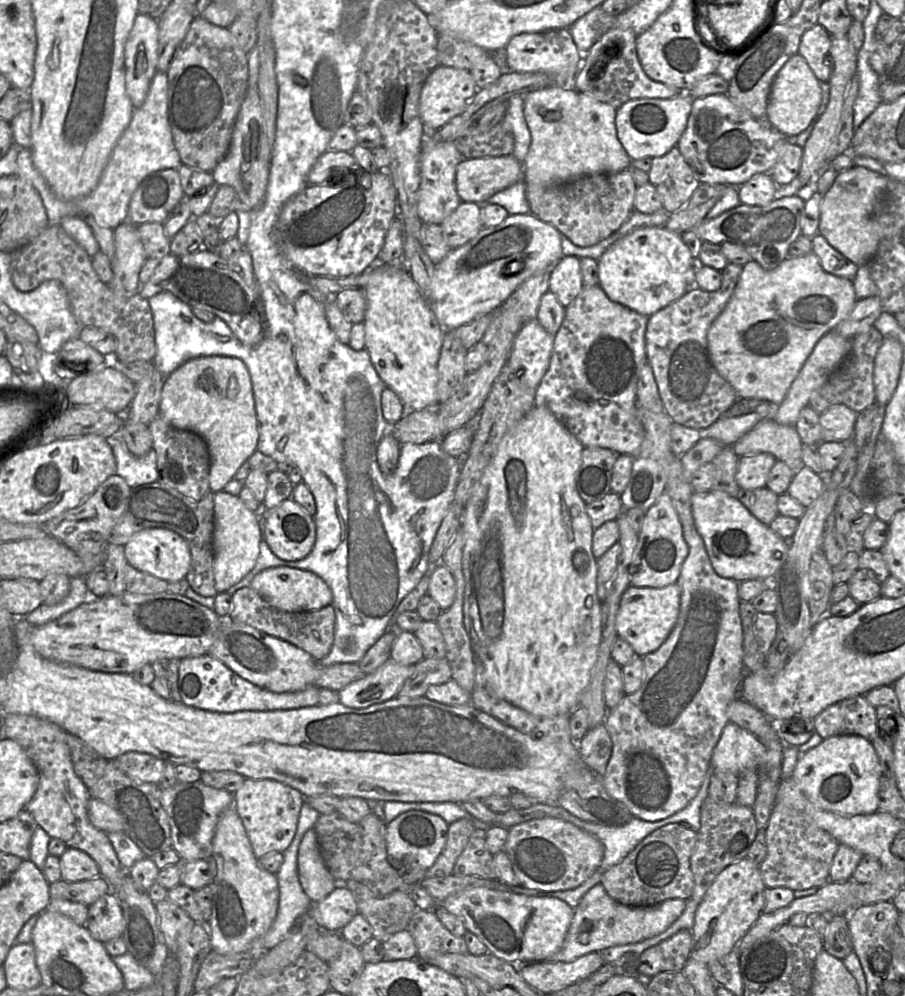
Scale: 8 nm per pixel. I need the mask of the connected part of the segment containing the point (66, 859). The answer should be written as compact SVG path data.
M68 847L61 856L62 880L80 882L100 876L97 863L84 851Z

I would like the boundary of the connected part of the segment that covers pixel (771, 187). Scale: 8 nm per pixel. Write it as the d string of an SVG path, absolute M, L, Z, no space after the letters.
M770 173L755 174L738 188L739 199L746 205L766 205L779 194L780 189Z

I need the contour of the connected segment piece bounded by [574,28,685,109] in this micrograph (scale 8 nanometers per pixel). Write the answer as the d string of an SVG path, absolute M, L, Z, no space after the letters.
M613 28L604 33L582 56L574 88L600 102L618 109L630 100L642 98L671 99L685 91L650 79L642 69L636 51L637 35L631 30Z

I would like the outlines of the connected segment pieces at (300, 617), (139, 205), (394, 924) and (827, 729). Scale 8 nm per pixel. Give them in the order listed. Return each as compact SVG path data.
M249 587L237 590L233 595L230 619L263 633L285 640L320 661L330 652L335 631L335 611L331 605L309 612L287 612L269 604L259 593Z
M163 169L148 175L133 193L128 219L134 225L163 224L184 198L177 169Z
M349 880L347 889L353 894L358 913L368 921L372 935L379 941L405 930L417 910L408 894L395 891L387 897L375 897L363 884Z
M864 696L839 701L813 719L814 729L823 740L832 736L860 735L872 740L878 733L875 707Z

